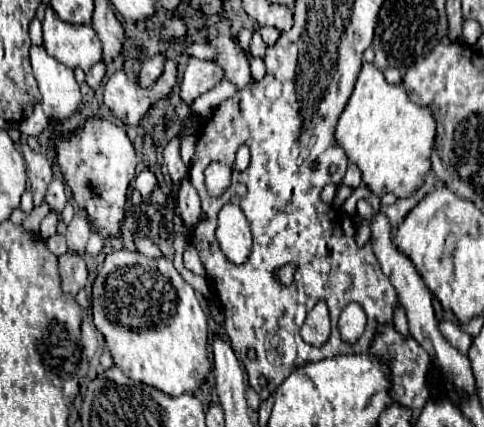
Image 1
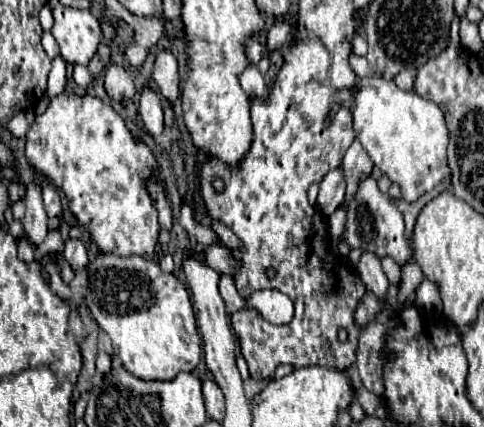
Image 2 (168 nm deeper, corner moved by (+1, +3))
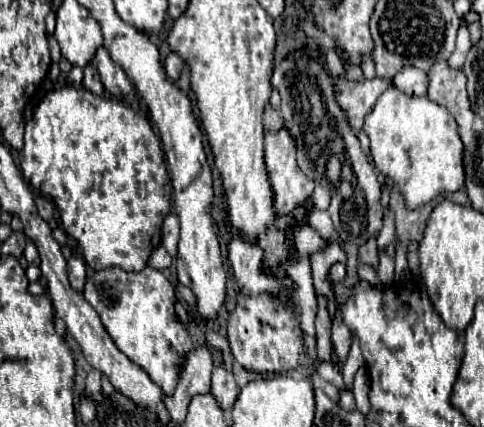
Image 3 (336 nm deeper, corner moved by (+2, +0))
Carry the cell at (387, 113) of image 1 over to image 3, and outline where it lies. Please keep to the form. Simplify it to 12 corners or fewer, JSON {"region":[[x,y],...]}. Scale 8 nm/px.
{"region":[[390,86],[366,116],[408,208],[464,188],[456,120]]}

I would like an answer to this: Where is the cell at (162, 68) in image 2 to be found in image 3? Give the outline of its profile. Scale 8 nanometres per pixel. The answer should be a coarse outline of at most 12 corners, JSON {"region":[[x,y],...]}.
{"region":[[176,52],[166,58],[164,70],[178,80],[184,60]]}

